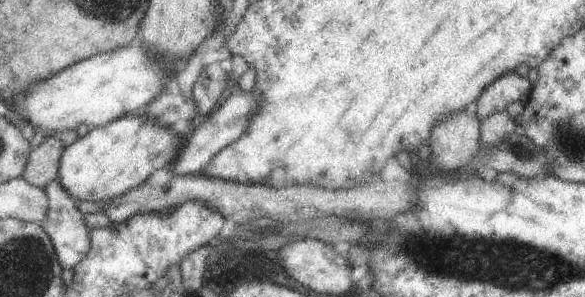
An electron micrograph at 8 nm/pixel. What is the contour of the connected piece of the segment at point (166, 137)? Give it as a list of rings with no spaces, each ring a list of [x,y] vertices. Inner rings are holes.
[[[125,114],[105,125],[89,128],[83,137],[63,148],[55,178],[75,205],[107,201],[142,184],[155,169],[165,168],[176,157],[177,135],[145,115]]]

